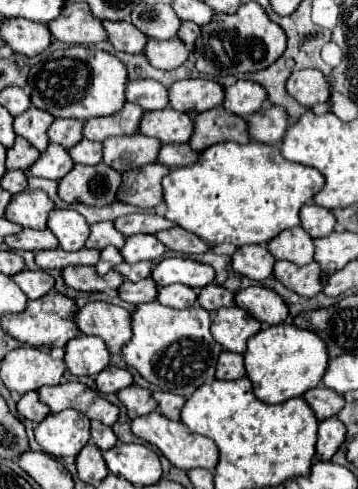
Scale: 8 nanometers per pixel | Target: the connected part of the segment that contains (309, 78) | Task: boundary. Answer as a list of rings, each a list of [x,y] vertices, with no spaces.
[[[303,69],[295,71],[287,79],[287,91],[293,99],[297,99],[305,107],[313,107],[319,103],[329,103],[331,99],[331,85],[325,75],[317,69]]]

